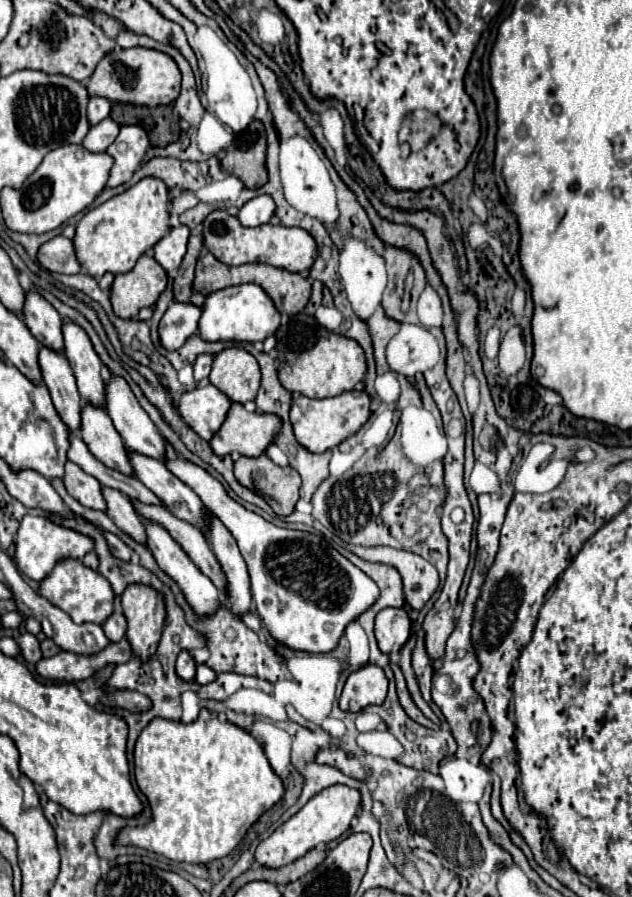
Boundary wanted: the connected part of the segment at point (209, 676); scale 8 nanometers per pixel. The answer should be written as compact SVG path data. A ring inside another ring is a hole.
M197 665L197 677L195 677L197 683L207 685L207 683L215 681L215 677L217 677L217 673L209 665Z

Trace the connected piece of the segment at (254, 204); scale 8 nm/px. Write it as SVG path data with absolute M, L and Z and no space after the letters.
M257 195L249 203L245 203L239 211L239 221L245 227L257 227L263 223L269 223L275 215L275 201L271 201L269 195Z

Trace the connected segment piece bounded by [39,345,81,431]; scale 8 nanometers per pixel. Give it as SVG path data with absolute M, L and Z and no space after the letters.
M39 347L39 367L43 373L43 383L49 387L53 405L61 415L63 423L73 431L79 429L81 417L81 397L75 385L75 375L61 353L51 353L51 349Z

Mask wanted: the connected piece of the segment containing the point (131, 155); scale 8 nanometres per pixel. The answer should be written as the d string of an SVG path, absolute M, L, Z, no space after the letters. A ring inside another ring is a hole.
M123 125L119 137L107 149L107 153L115 159L107 187L117 187L129 181L133 171L141 165L147 147L149 147L149 137L141 125Z

